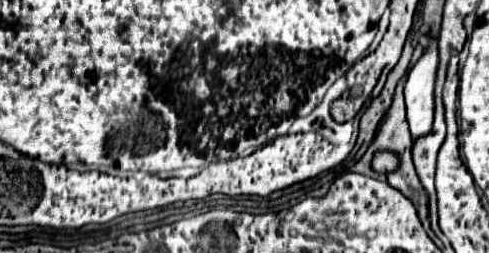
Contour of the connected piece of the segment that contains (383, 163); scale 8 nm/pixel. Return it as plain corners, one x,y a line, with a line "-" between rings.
379,152
373,158
373,168
377,172
391,172
397,166
399,166
399,160
397,160
397,156
393,152

